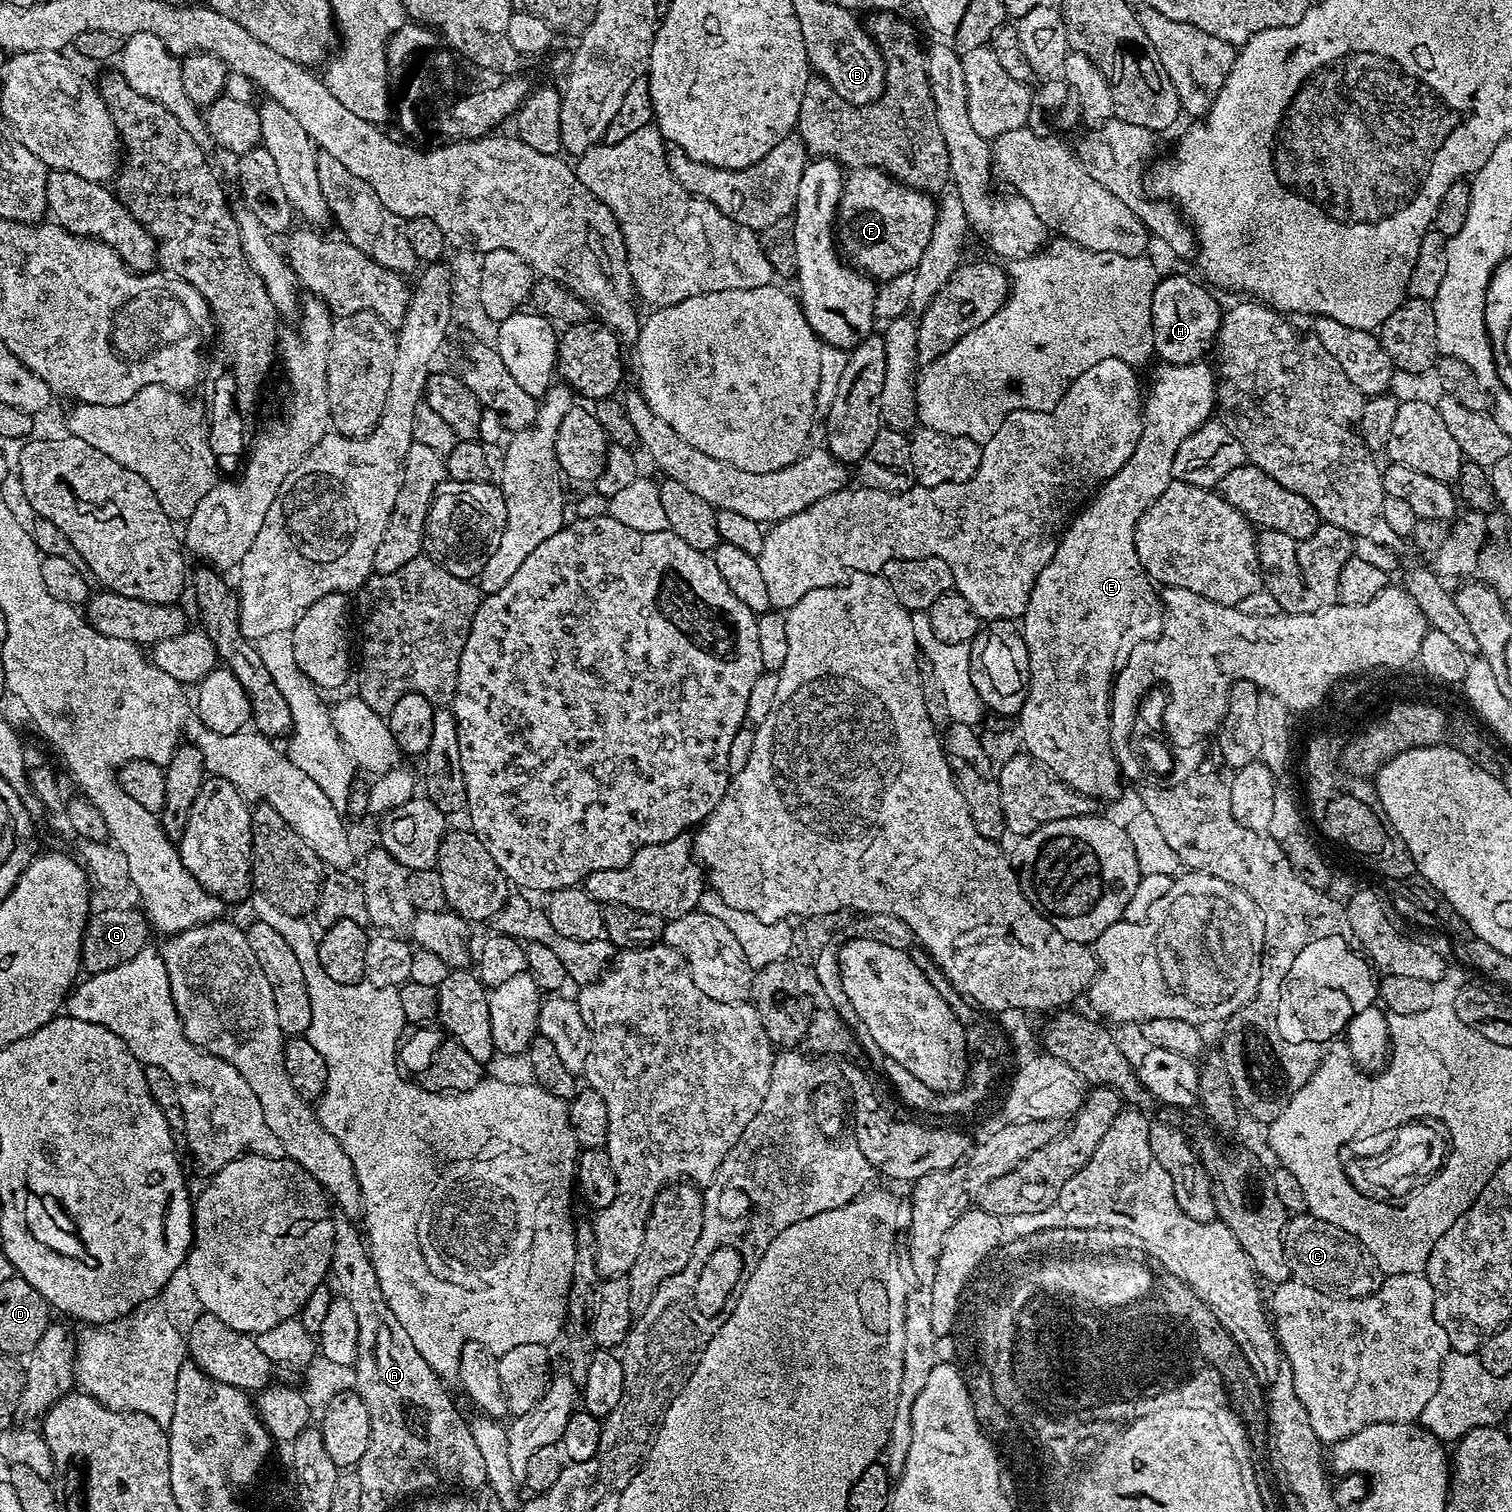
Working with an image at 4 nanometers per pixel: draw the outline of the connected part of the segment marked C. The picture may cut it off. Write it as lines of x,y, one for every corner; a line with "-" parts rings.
1296,1214
1289,1219
1284,1228
1284,1258
1288,1262
1289,1273
1295,1279
1306,1286
1314,1286
1314,1290
1319,1292
1349,1300
1374,1294
1385,1278
1378,1262
1374,1262
1374,1254
1370,1254
1358,1238
1311,1214

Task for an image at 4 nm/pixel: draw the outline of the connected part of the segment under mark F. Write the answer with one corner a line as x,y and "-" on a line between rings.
854,168
847,175
838,209
838,247
847,263
868,273
877,282
915,272
918,262
922,262
926,254
926,248
930,246
930,236
934,234
937,201
929,193
900,184
877,168

